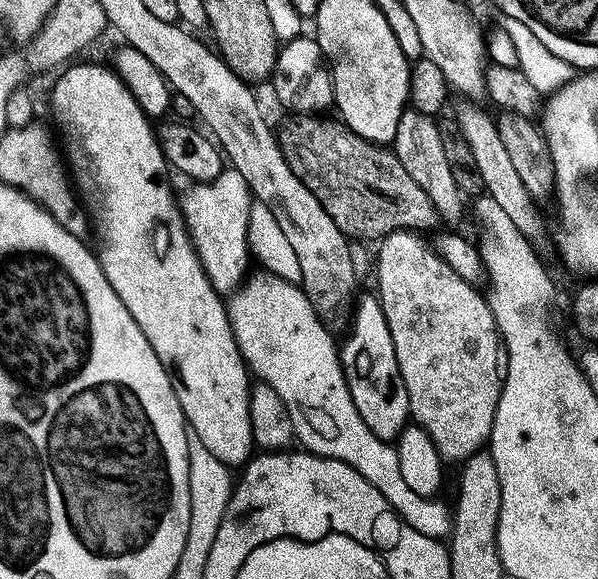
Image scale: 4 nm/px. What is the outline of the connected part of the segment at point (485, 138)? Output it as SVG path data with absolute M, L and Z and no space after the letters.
M465 103L457 111L457 125L464 141L469 147L475 169L484 185L484 192L500 204L501 211L512 220L516 229L530 241L538 241L545 233L543 219L536 202L526 191L515 170L504 144L502 144L492 114L479 108L478 104Z

